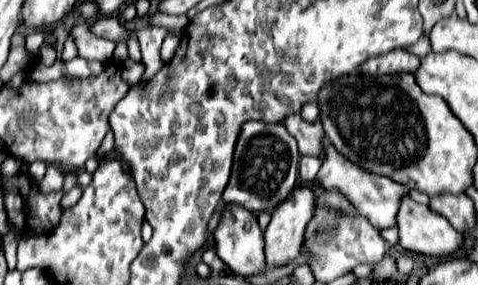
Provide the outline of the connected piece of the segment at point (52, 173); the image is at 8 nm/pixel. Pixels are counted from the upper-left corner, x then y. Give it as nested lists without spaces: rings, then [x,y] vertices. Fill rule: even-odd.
[[[47,165],[47,173],[45,173],[43,181],[39,183],[39,191],[53,193],[53,191],[61,191],[61,187],[63,187],[63,173],[59,173],[59,169],[51,169],[51,165]]]

